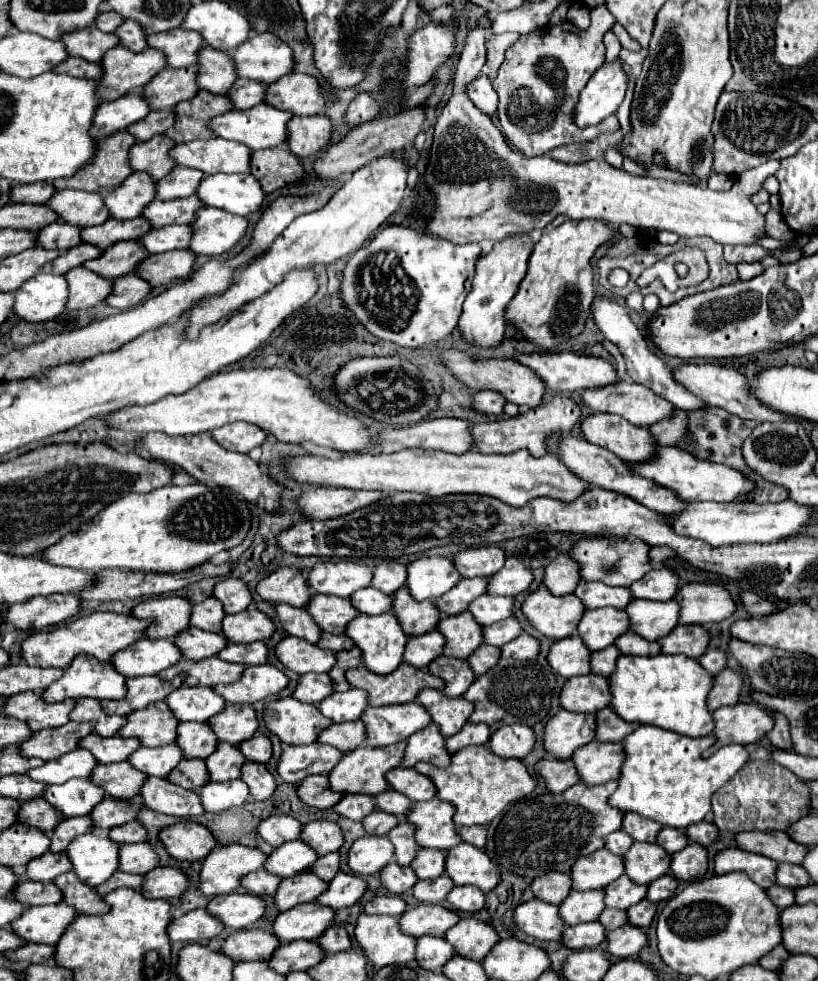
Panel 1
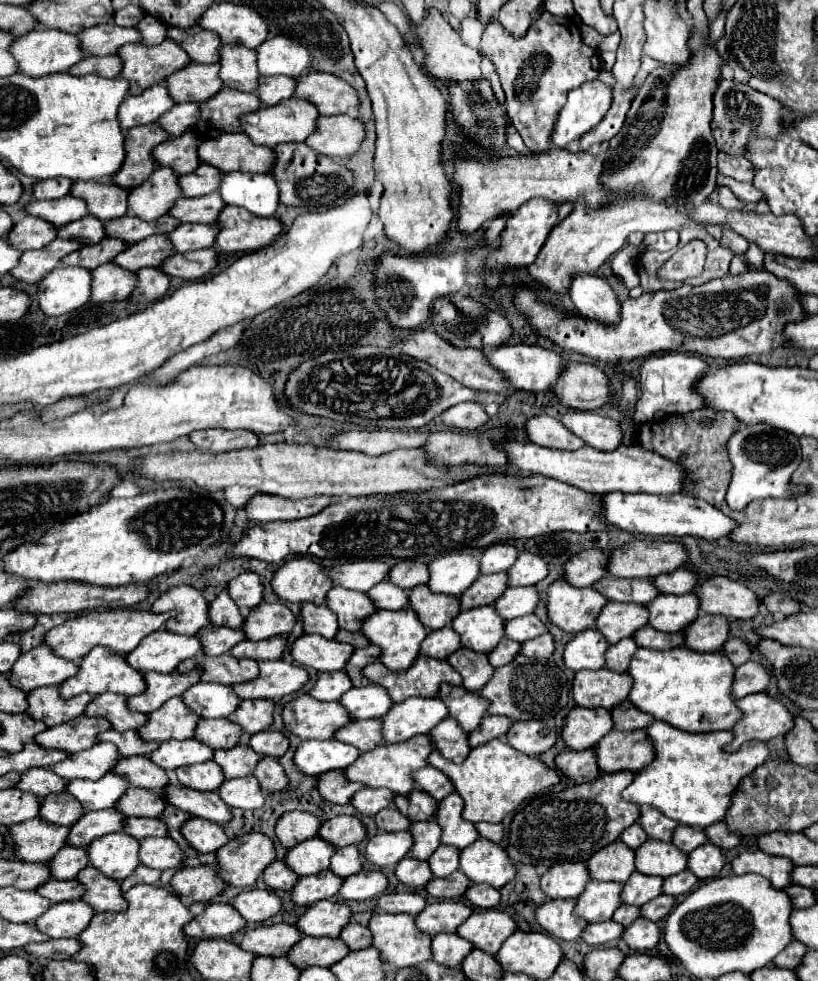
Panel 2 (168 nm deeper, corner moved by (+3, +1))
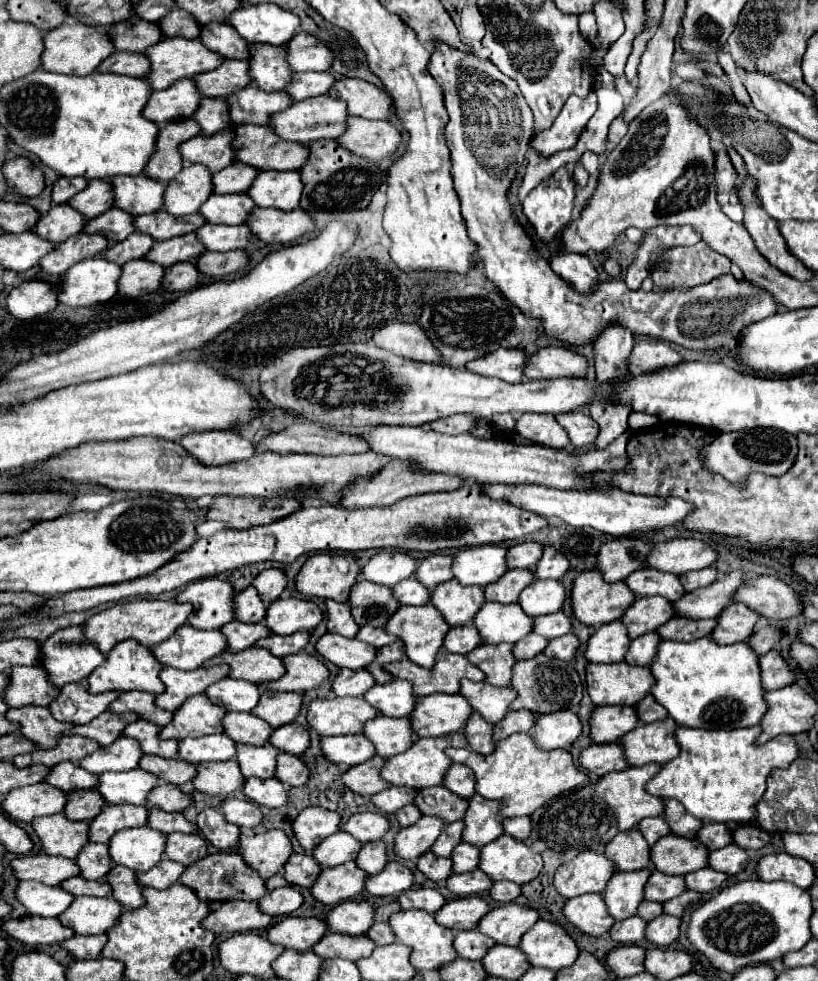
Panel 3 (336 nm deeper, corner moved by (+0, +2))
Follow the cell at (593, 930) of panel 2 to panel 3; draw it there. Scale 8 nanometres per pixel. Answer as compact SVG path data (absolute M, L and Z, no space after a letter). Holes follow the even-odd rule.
M634 915L634 917L628 917L628 919L624 919L624 921L614 923L610 937L612 937L616 943L622 943L622 945L636 943L636 941L644 939L646 925L648 925L648 923L646 923L642 917Z

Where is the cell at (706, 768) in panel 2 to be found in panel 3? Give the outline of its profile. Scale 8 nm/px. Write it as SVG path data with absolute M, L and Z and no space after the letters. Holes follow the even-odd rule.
M680 727L676 731L676 741L680 745L680 757L672 759L662 767L662 771L646 785L646 791L662 799L678 799L690 815L698 815L704 823L724 821L724 823L752 823L756 819L756 803L766 791L766 777L772 769L786 769L792 761L800 757L800 747L792 735L780 735L764 745L756 745L762 727L746 727L734 731L708 731L708 729L688 729Z

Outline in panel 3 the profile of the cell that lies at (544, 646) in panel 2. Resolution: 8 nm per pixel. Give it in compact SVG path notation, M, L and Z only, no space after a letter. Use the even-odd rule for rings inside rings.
M568 633L568 635L562 635L562 637L552 639L544 653L546 655L552 655L556 659L562 659L566 663L572 663L574 657L576 657L578 647L580 647L580 639L574 633Z

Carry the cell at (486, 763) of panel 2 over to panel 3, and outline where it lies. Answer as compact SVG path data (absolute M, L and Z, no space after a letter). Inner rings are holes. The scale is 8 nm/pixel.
M516 733L498 741L498 751L492 755L480 755L470 749L448 749L448 757L456 763L468 765L476 773L476 793L480 793L484 799L508 801L508 805L502 809L504 817L532 815L536 809L544 807L546 801L590 783L590 777L574 765L570 751L540 749L530 733Z

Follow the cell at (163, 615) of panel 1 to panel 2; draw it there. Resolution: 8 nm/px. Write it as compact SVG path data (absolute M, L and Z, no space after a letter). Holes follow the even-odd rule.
M175 586L167 592L163 592L151 606L153 612L171 612L175 610L177 614L173 618L167 620L165 628L169 632L175 632L175 634L187 634L187 636L193 636L199 628L203 628L205 624L209 624L209 616L207 616L207 602L203 598L203 594L191 586Z

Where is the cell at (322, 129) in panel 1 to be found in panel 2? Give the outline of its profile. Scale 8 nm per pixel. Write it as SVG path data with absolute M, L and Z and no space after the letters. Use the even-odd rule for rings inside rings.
M347 114L341 116L325 116L317 120L315 132L305 140L309 148L317 154L331 158L351 156L365 136L363 124Z

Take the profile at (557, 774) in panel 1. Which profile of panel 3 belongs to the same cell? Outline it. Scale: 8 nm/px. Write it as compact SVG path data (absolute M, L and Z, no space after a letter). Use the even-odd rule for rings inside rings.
M606 743L606 745L590 745L580 755L580 765L586 771L592 771L594 775L602 777L612 771L622 771L628 767L628 761L624 757L624 749L620 743Z

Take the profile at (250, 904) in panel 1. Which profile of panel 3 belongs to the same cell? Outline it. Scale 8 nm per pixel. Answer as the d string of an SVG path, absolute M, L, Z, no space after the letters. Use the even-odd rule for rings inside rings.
M292 885L282 887L282 889L274 889L264 899L258 901L260 909L264 913L268 913L268 915L290 915L302 903L304 903L302 893L296 887L292 887Z

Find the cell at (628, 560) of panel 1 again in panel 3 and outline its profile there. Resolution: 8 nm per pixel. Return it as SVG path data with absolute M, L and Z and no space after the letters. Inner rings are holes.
M670 539L652 549L646 567L654 567L668 573L686 573L710 567L718 561L718 551L700 539Z

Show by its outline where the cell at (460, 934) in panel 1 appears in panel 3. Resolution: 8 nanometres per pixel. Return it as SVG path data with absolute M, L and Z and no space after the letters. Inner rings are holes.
M508 903L494 907L480 923L478 931L496 939L496 943L518 947L522 935L540 919L540 913L530 905Z

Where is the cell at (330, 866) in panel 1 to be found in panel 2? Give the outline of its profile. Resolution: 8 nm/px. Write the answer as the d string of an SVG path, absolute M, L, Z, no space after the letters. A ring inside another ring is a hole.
M343 846L343 848L337 848L333 858L331 858L331 866L329 870L335 874L335 876L351 876L353 872L359 872L363 868L363 862L359 858L359 850L357 846Z

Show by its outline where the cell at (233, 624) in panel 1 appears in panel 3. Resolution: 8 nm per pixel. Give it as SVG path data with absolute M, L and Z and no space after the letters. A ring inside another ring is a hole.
M280 597L278 601L270 603L266 625L272 633L278 635L292 635L296 631L312 631L322 621L322 609L300 597Z

